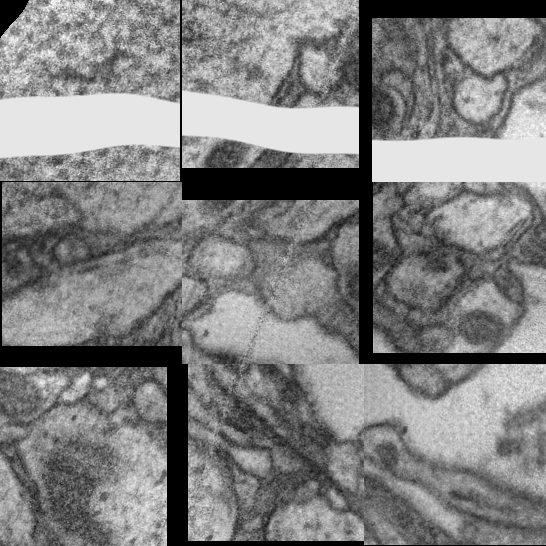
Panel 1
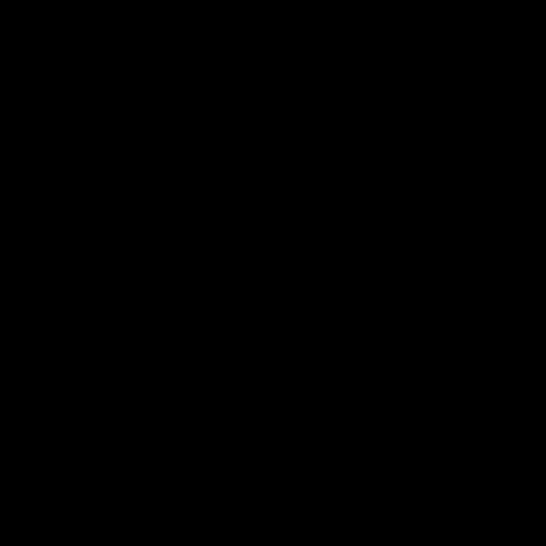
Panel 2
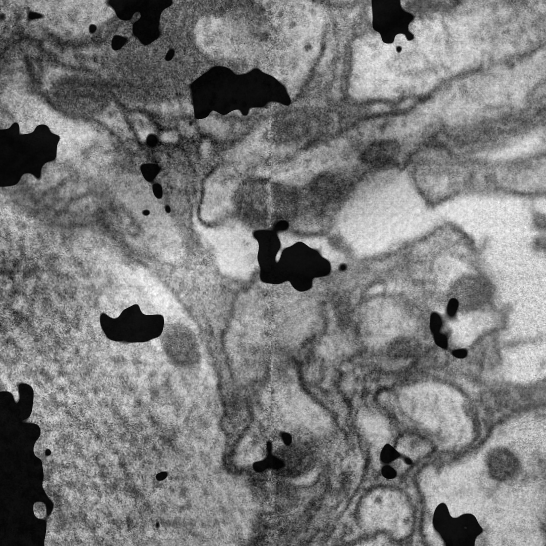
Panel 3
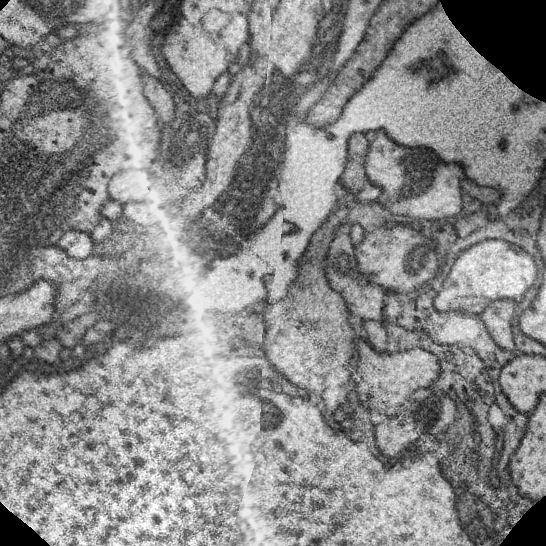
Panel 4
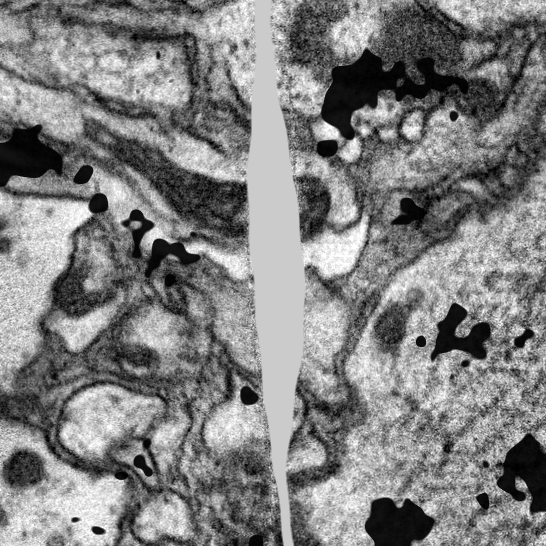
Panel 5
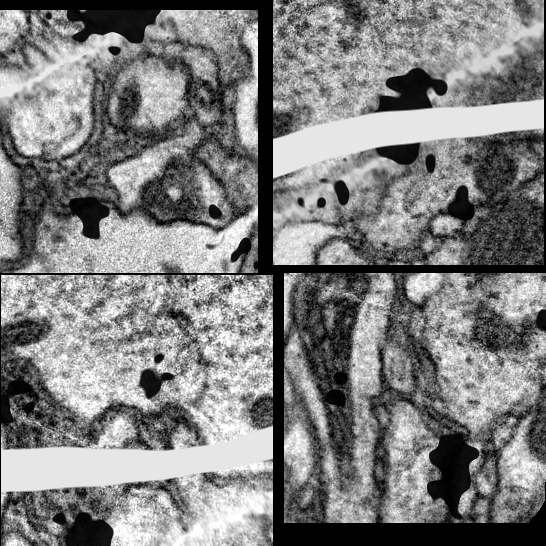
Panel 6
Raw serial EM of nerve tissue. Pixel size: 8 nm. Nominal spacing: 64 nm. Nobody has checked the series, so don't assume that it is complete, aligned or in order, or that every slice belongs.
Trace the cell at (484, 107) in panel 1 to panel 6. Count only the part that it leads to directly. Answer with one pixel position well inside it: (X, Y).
(5, 21)

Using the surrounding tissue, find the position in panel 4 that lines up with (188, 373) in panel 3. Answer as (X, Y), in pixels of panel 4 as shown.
(292, 428)

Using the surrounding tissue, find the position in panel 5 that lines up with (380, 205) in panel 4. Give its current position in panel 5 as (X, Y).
(118, 290)

